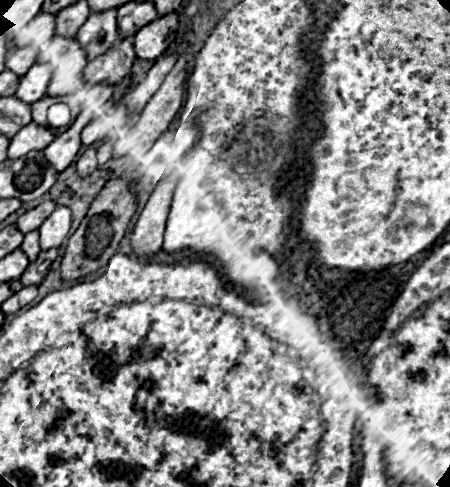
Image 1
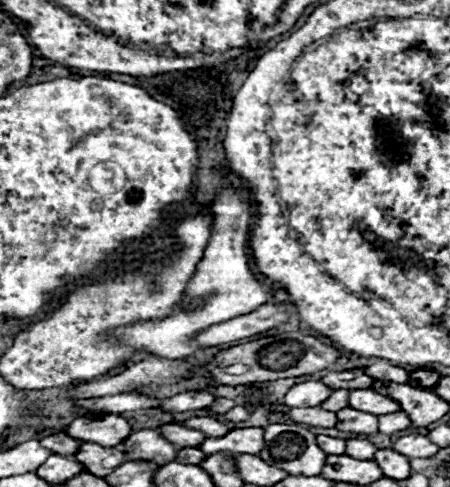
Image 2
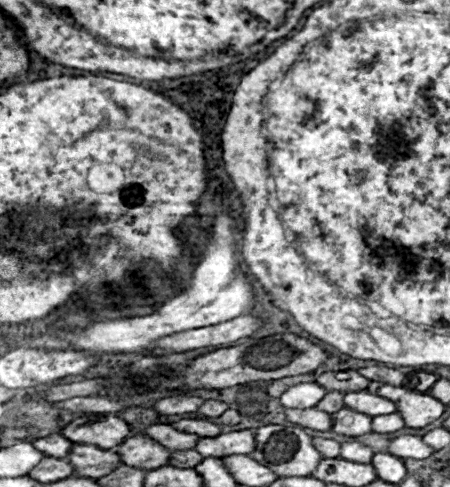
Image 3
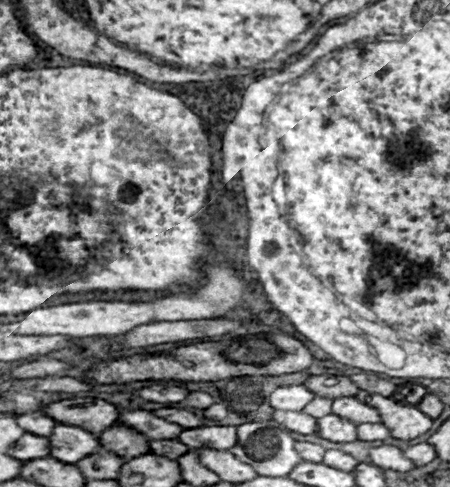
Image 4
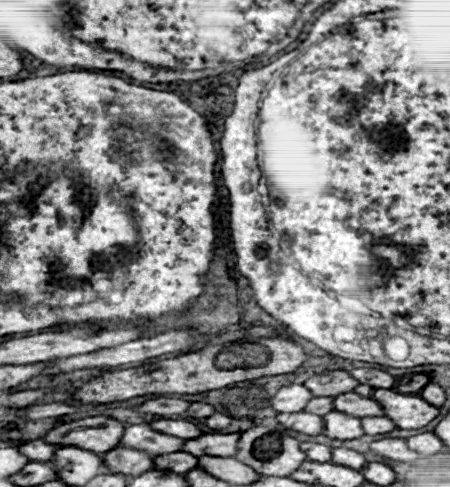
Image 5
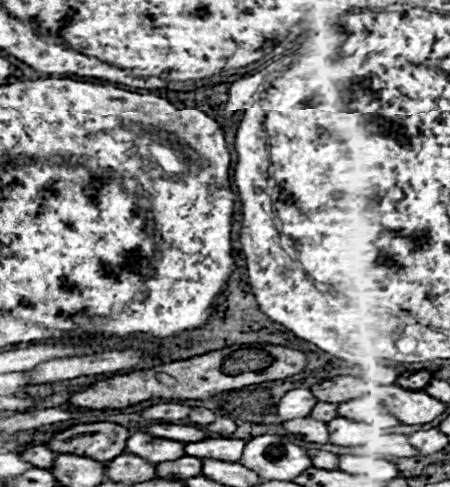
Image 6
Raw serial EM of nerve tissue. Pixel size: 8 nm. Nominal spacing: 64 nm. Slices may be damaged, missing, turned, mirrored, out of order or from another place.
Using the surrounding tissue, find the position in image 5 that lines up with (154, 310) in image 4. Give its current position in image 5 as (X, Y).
(153, 323)

